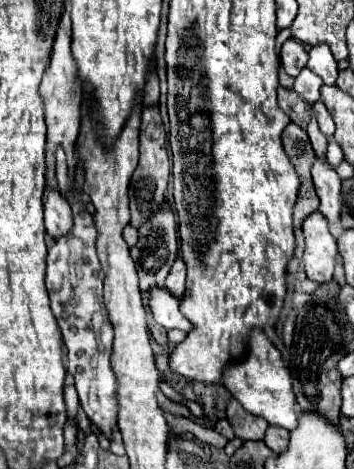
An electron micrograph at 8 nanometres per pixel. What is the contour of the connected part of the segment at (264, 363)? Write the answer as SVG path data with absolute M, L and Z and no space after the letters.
M263 330L251 332L247 354L243 354L243 358L239 360L241 362L231 362L231 366L227 366L227 370L223 372L223 386L243 404L247 412L265 418L269 424L293 430L297 426L297 412L291 376L281 360L279 350L271 344Z

